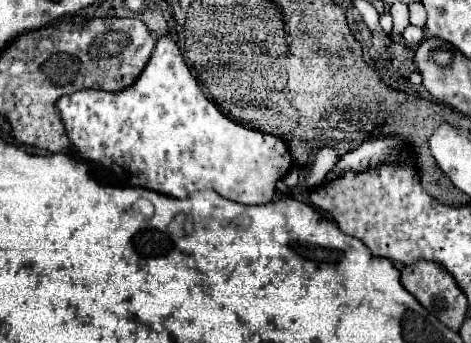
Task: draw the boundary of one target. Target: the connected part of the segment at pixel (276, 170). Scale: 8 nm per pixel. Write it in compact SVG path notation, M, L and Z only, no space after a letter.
M158 38L150 64L146 64L142 76L134 86L122 92L80 90L76 94L62 96L58 100L68 138L72 140L72 156L106 166L130 184L142 186L172 198L186 198L188 194L212 188L222 198L240 204L266 204L274 196L274 184L292 168L294 160L286 144L270 134L262 134L244 128L220 114L216 104L208 100L196 78L190 74L180 48L170 38Z

